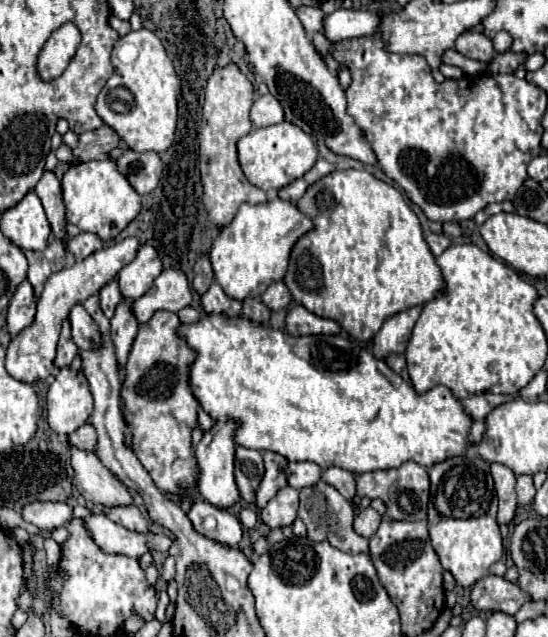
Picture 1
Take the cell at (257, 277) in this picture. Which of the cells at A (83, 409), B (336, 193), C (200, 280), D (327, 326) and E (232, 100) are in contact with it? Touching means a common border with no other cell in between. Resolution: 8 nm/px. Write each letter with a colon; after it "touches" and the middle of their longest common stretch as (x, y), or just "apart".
A: apart
B: touches (301, 236)
C: touches (211, 266)
D: apart
E: touches (239, 208)

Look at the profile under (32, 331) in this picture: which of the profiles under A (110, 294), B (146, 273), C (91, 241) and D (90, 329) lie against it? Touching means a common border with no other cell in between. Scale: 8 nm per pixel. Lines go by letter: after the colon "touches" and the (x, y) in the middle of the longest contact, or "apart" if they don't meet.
A: touches (106, 283)
B: touches (128, 263)
C: touches (90, 253)
D: touches (71, 309)

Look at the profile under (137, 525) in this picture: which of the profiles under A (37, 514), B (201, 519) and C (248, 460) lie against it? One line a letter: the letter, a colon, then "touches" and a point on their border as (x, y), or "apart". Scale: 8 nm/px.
A: apart
B: apart
C: apart

